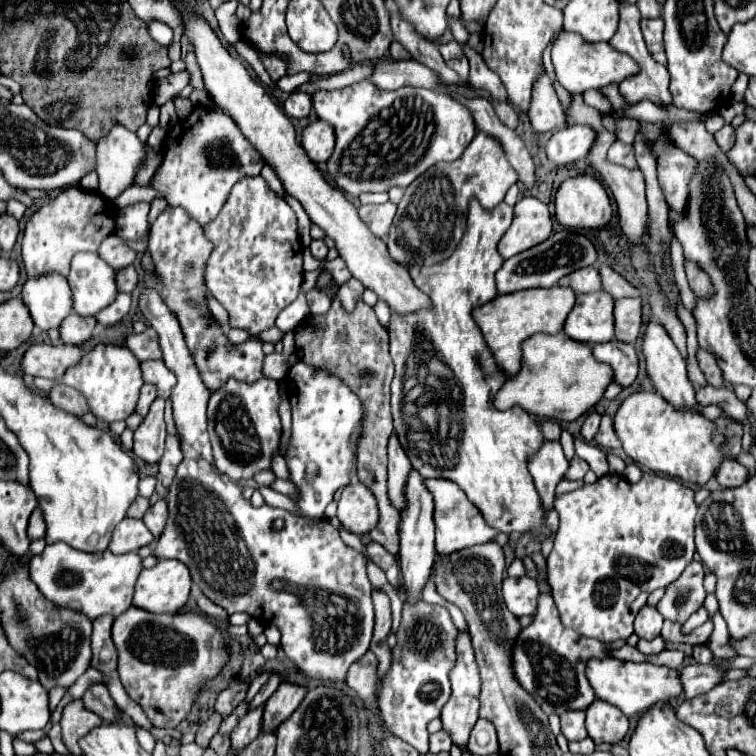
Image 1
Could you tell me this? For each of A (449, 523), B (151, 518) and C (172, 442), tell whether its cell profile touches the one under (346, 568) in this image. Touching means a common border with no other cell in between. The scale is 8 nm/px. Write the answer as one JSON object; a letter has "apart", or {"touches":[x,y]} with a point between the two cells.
{"A":"apart","B":{"touches":[165,520]},"C":{"touches":[180,461]}}

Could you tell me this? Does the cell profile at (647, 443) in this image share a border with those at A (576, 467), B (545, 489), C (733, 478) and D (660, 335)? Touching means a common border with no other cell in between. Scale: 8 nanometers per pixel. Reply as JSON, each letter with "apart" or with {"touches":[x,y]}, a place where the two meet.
{"A":"apart","B":"apart","C":{"touches":[718,467]},"D":{"touches":[673,406]}}

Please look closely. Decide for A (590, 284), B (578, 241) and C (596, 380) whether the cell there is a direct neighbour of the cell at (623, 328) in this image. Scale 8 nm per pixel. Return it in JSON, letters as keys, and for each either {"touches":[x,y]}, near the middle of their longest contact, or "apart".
{"A":"apart","B":"apart","C":"apart"}

